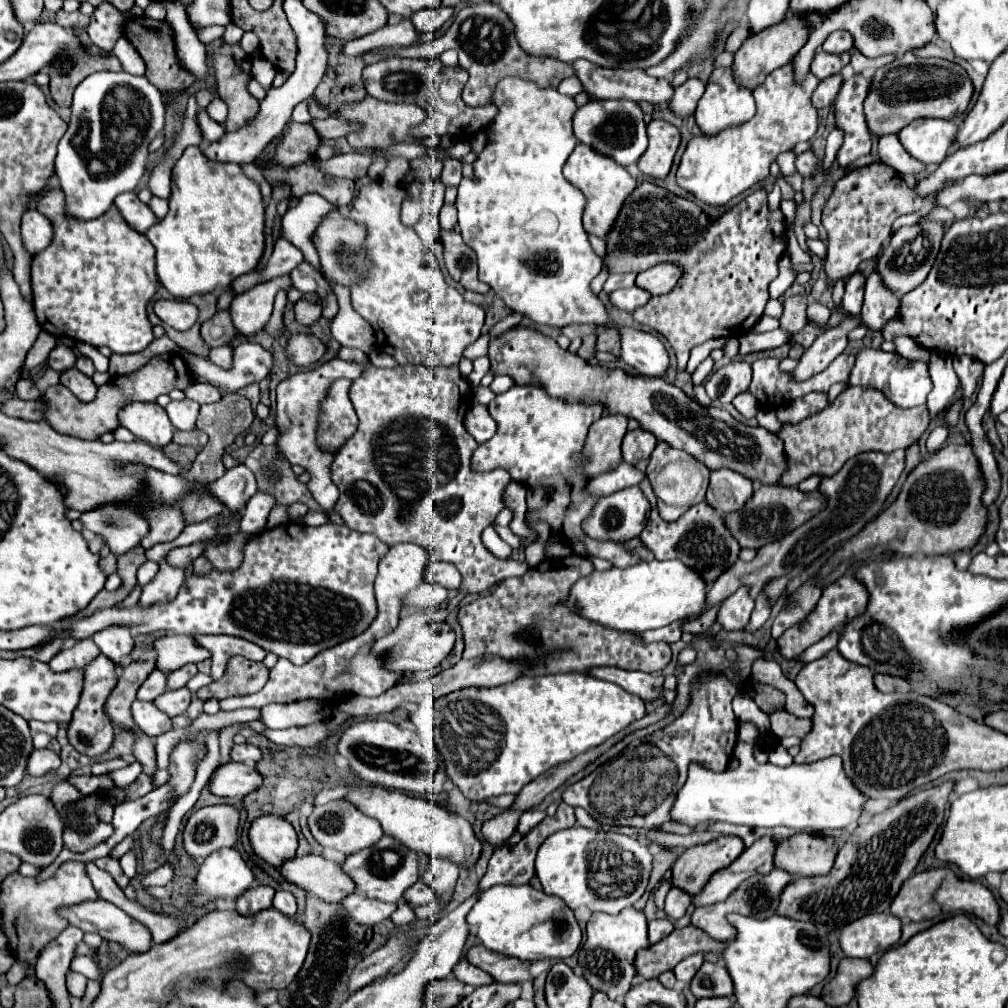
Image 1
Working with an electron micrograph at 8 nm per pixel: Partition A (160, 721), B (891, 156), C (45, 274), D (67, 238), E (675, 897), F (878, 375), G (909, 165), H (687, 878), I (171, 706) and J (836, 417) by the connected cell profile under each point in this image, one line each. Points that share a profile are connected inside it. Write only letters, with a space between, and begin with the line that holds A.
A
B G
C D
E
F
H
I
J

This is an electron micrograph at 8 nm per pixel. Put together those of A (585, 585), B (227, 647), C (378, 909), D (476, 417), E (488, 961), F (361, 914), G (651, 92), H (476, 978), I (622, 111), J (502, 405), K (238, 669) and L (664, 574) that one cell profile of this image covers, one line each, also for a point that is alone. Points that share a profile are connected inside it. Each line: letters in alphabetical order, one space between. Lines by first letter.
A L
B
C F
D
E
G
H
I
J
K

